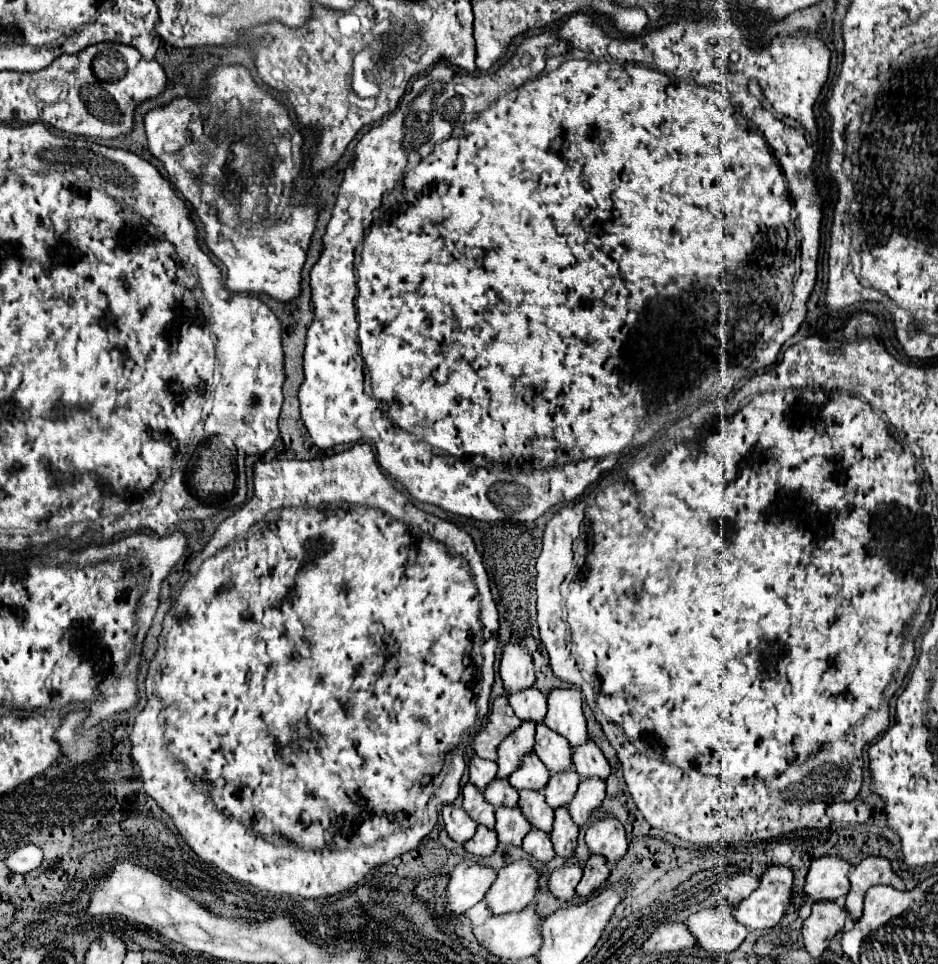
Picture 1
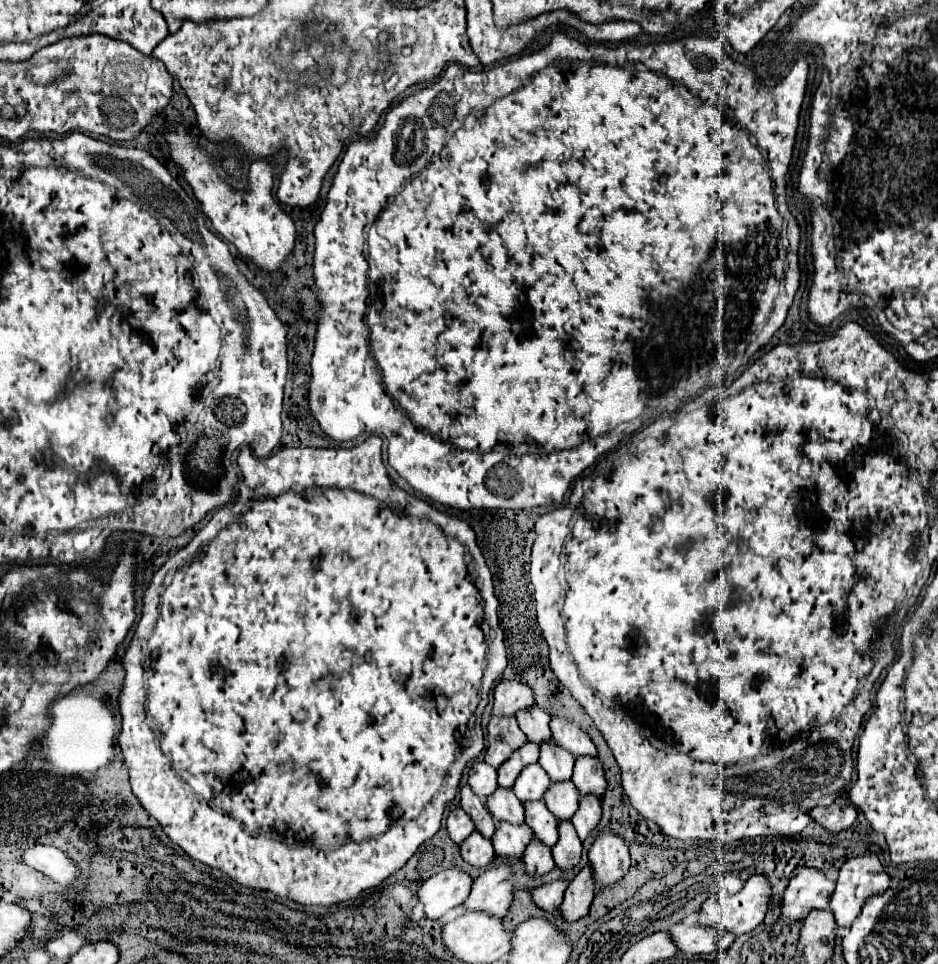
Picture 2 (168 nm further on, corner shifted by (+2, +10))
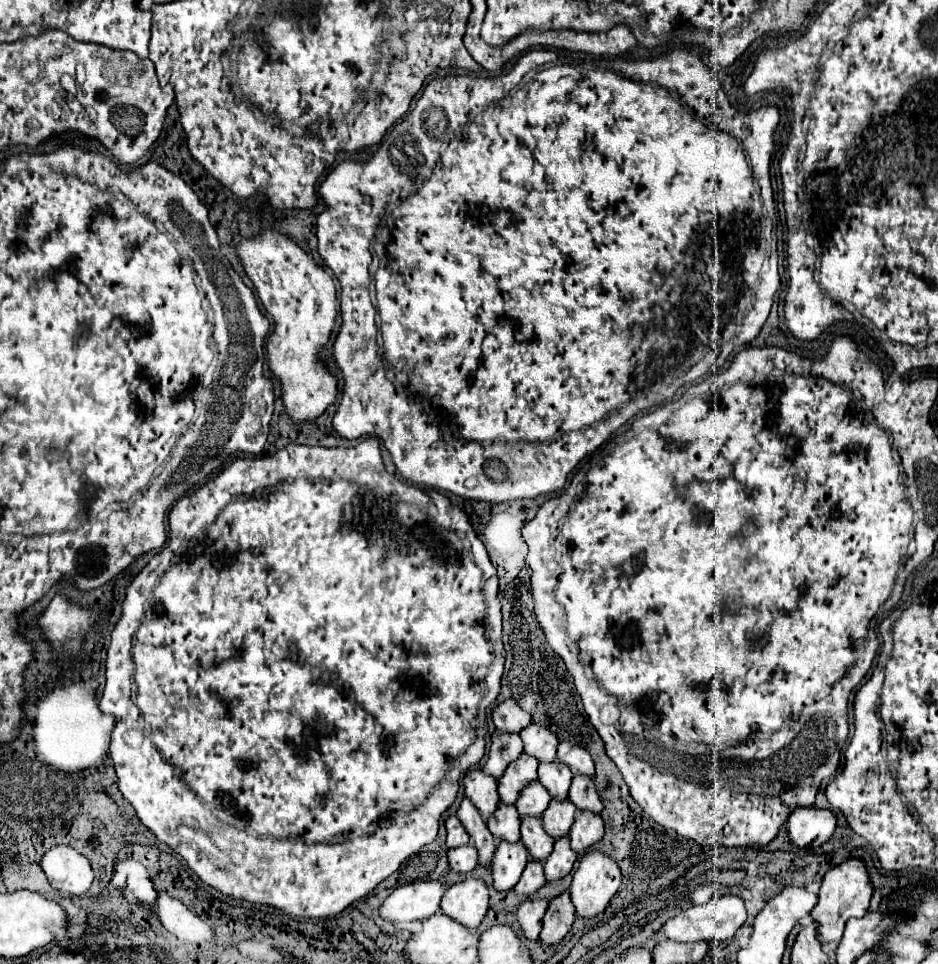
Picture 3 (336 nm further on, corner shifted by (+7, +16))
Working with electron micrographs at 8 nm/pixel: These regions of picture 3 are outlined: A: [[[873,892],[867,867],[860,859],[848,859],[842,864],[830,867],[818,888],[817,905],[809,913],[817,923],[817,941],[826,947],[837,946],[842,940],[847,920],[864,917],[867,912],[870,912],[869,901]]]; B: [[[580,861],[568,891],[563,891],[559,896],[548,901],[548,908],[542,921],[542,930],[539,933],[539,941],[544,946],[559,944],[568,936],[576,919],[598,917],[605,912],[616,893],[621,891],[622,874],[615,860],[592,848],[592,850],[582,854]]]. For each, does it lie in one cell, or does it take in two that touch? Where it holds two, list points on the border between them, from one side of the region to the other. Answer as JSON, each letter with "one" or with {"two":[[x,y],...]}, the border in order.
{"A":"one","B":{"two":[[568,890],[572,904],[576,918]]}}

